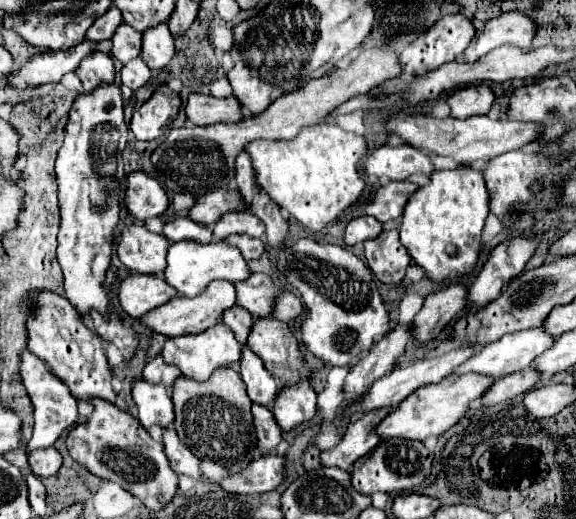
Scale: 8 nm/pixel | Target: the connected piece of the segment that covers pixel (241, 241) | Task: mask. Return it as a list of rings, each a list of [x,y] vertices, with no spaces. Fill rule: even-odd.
[[[231,234],[225,242],[229,242],[231,246],[237,246],[247,260],[261,258],[261,254],[265,252],[265,242],[261,238],[249,238],[245,234],[241,234],[241,236],[239,234]]]

